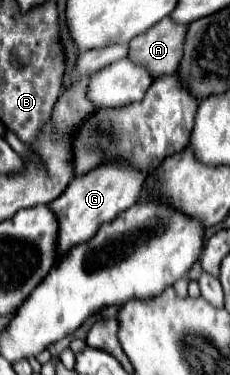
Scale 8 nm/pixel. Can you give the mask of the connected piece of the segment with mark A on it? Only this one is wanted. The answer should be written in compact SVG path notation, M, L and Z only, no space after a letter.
M169 17L149 27L143 35L137 35L129 43L129 59L141 65L155 79L159 75L171 75L179 67L183 55L185 25L173 23Z

